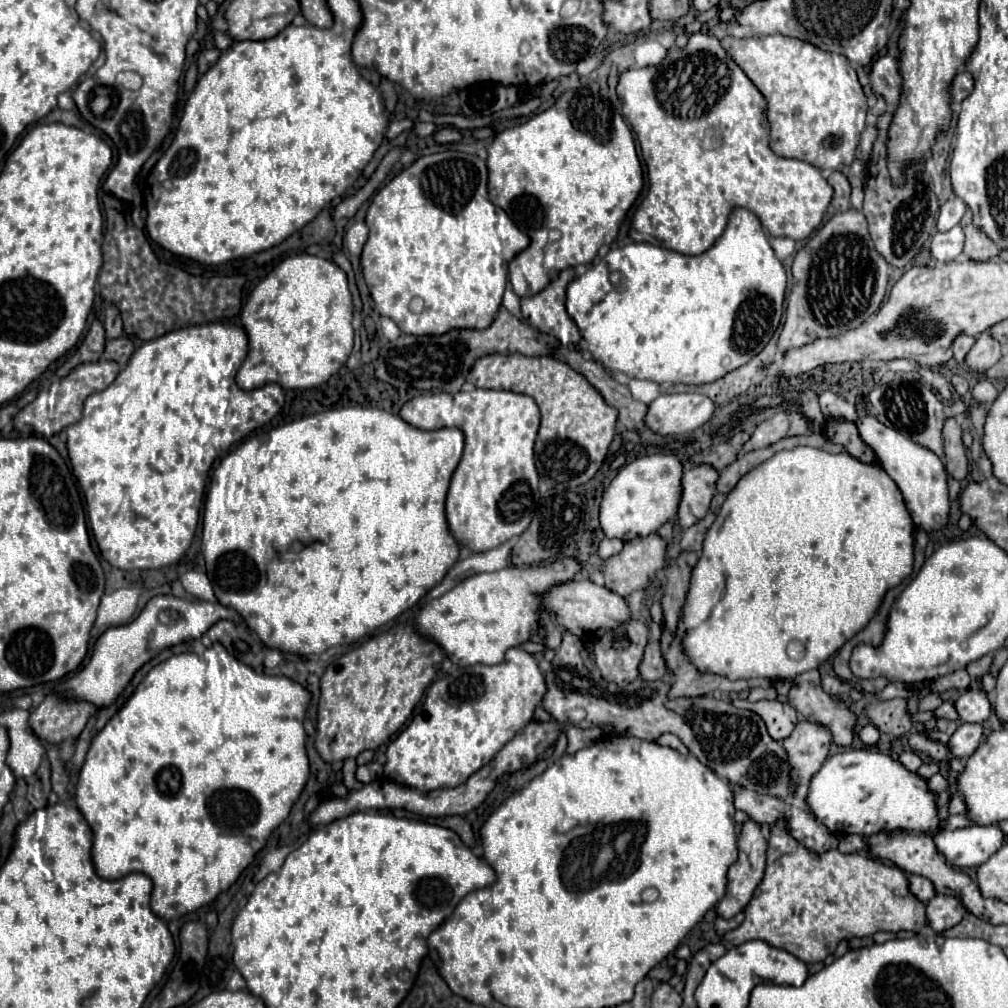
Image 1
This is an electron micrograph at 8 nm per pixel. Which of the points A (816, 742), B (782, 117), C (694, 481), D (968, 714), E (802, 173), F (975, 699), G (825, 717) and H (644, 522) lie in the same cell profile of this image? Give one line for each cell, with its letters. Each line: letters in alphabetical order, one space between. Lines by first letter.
A
B
C
D F
E
G
H

